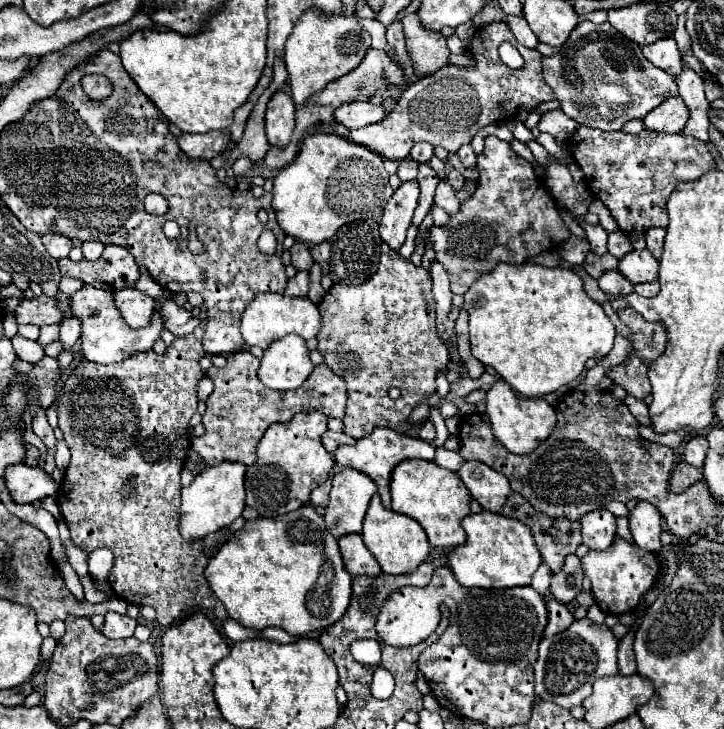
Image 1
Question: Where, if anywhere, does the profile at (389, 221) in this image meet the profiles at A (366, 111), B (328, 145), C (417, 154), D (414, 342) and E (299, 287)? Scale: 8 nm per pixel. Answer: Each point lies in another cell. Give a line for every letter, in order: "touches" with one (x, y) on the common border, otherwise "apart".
A: apart
B: touches (384, 206)
C: apart
D: touches (389, 246)
E: apart

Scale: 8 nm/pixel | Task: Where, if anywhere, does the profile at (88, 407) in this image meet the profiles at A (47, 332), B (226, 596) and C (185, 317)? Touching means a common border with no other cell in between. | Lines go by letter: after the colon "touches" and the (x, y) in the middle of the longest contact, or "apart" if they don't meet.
A: apart
B: touches (211, 589)
C: touches (186, 334)

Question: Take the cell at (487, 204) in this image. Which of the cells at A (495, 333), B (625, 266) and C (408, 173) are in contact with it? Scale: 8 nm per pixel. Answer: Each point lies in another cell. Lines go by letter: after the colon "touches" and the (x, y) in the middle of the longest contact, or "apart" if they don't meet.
A: touches (491, 271)
B: apart
C: apart

